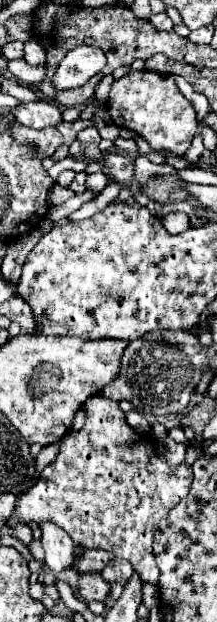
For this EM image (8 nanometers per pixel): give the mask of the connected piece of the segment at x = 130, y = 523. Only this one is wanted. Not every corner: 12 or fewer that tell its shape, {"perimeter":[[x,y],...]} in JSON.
{"perimeter":[[87,399],[83,429],[17,499],[77,545],[157,583],[153,533],[187,497],[119,403]]}

